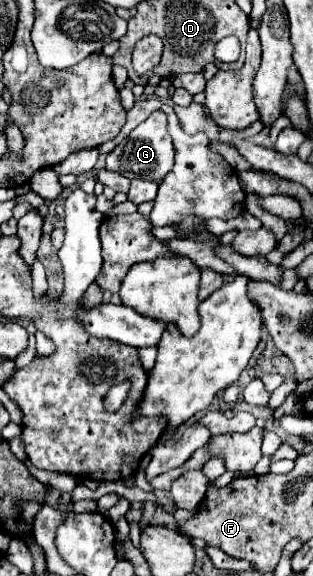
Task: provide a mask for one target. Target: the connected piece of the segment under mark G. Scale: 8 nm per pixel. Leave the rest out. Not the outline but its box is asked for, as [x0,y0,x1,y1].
[107,112,173,184]

